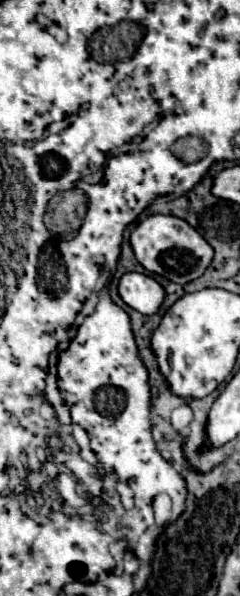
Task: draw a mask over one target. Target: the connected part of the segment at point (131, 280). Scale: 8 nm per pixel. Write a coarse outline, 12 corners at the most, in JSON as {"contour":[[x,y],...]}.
{"contour":[[126,273],[118,291],[132,309],[154,315],[164,287],[144,273]]}

